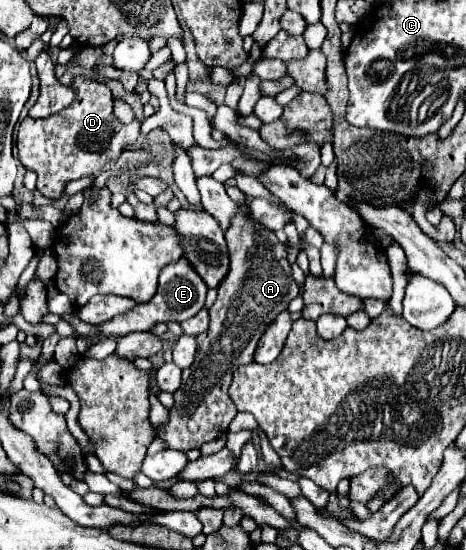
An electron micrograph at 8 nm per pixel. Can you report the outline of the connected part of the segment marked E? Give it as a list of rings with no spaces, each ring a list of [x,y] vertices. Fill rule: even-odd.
[[[182,256],[176,262],[170,262],[170,266],[162,268],[160,274],[160,284],[158,284],[158,292],[156,296],[146,302],[146,304],[136,304],[132,310],[118,314],[118,318],[112,318],[104,324],[98,326],[94,336],[82,336],[86,340],[90,340],[90,344],[98,344],[104,338],[122,338],[124,334],[130,332],[150,332],[156,324],[166,324],[166,322],[184,322],[188,318],[192,318],[196,312],[200,312],[204,308],[204,298],[206,298],[208,286],[204,286],[204,280],[200,278],[200,274],[196,274],[196,270],[192,270],[192,266],[188,266],[188,260]]]

